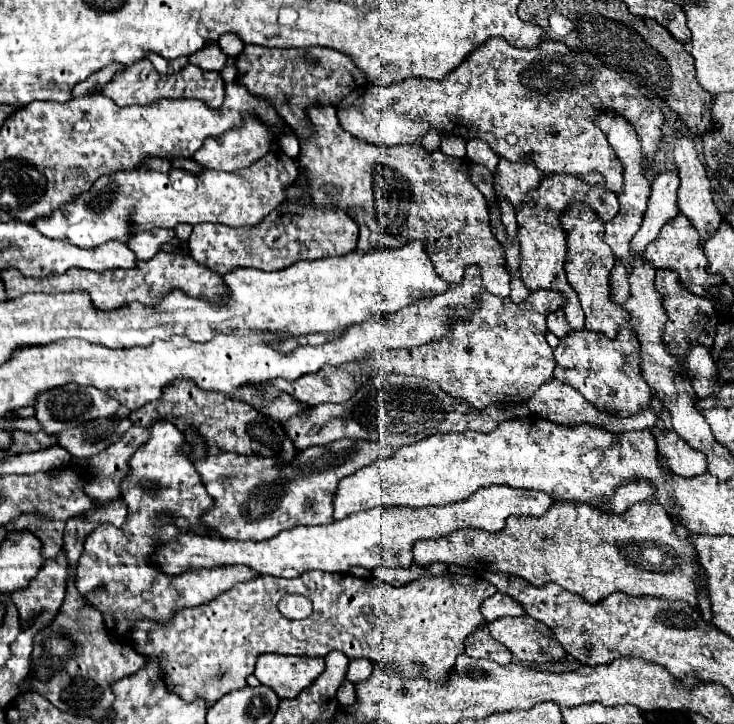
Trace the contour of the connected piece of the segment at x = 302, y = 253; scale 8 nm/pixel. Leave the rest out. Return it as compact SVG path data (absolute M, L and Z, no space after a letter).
M282 202L258 228L230 228L224 224L196 224L188 240L190 254L218 274L236 268L284 270L298 260L318 260L326 256L342 256L356 250L358 226L342 210L316 210L296 202Z

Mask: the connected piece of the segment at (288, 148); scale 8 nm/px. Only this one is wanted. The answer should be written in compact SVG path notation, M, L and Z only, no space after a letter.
M284 134L284 138L278 138L278 144L290 158L296 158L300 152L300 144L294 134Z

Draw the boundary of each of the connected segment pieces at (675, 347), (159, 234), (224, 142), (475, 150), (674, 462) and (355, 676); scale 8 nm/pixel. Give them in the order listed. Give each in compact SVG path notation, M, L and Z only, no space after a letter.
M656 270L654 286L658 288L658 292L662 296L662 306L668 316L668 320L664 324L664 332L662 332L662 342L664 342L666 350L676 358L684 358L688 354L688 350L692 348L692 344L712 348L714 336L716 336L716 326L718 326L718 316L714 312L714 304L708 300L700 300L700 296L694 296L694 294L686 292L684 288L680 288L678 276L674 276L672 272L666 272L666 270Z
M154 228L150 232L138 232L138 236L132 236L128 240L130 250L138 256L140 262L146 262L150 258L154 258L160 252L162 244L168 244L174 238L172 230L164 230L164 228Z
M244 114L244 124L242 128L230 128L228 134L222 134L218 138L210 136L206 138L206 144L202 144L202 148L194 154L194 160L198 164L202 164L204 168L212 168L212 170L228 170L228 172L236 172L246 168L248 164L252 166L254 160L260 160L270 148L272 148L272 138L276 134L276 128L258 120L254 116Z
M472 138L472 140L468 140L468 144L466 144L466 148L468 148L468 160L472 162L472 164L482 164L484 168L488 168L492 174L496 174L498 172L498 156L490 150L490 146L488 146L488 142L484 142L484 140L480 140L480 138Z
M652 430L652 434L656 436L660 454L666 456L668 466L676 476L694 478L708 470L706 456L702 456L702 452L688 446L676 432L662 432L662 436L658 436L658 432Z
M352 660L348 666L348 674L346 680L352 684L358 684L362 680L366 680L374 670L374 664L370 664L370 660Z

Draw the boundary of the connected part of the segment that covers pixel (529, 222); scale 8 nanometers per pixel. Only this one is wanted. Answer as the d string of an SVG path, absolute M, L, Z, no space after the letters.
M546 174L538 184L540 188L526 194L522 204L516 208L518 222L518 244L520 244L520 278L528 290L556 290L566 298L564 314L572 330L584 326L584 312L580 308L576 292L570 288L564 274L564 256L566 256L566 232L562 232L558 216L570 200L588 202L602 220L612 220L618 212L618 198L614 192L608 192L600 186L590 186L580 176L572 174Z

